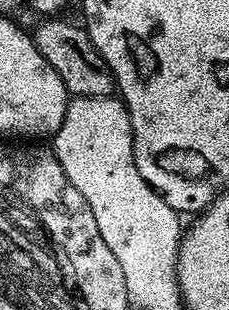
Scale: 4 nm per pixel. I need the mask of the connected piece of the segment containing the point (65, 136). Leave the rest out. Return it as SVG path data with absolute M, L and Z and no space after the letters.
M72 98L67 105L65 121L53 137L53 150L69 181L73 181L81 197L89 201L89 209L93 209L93 217L97 217L97 229L101 229L105 245L113 249L113 257L117 257L119 263L174 263L179 256L180 216L143 180L137 169L131 118L122 98Z

